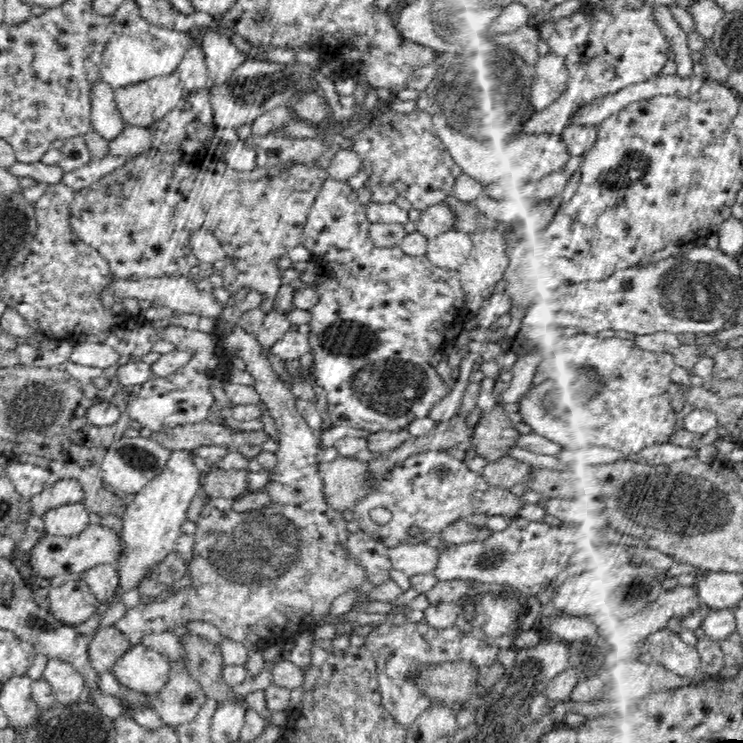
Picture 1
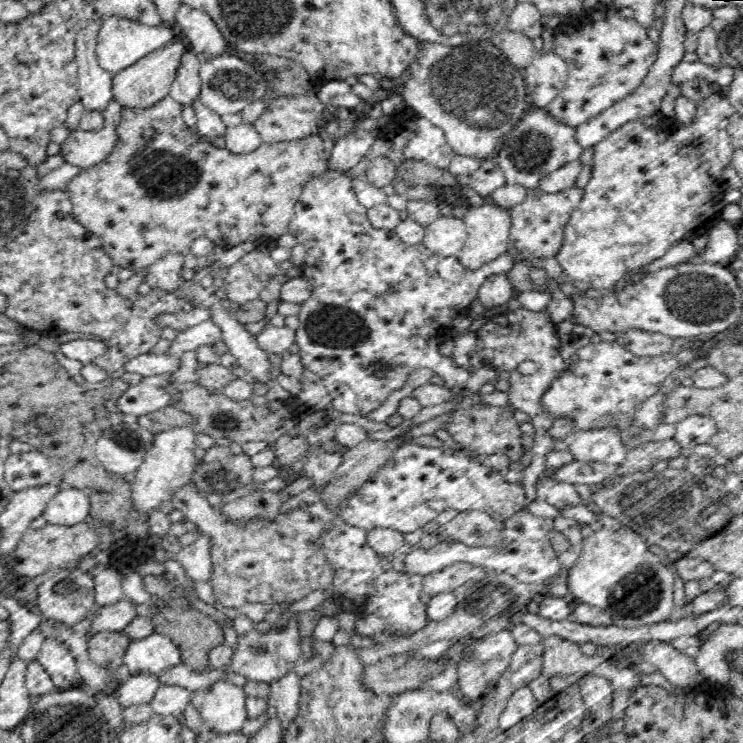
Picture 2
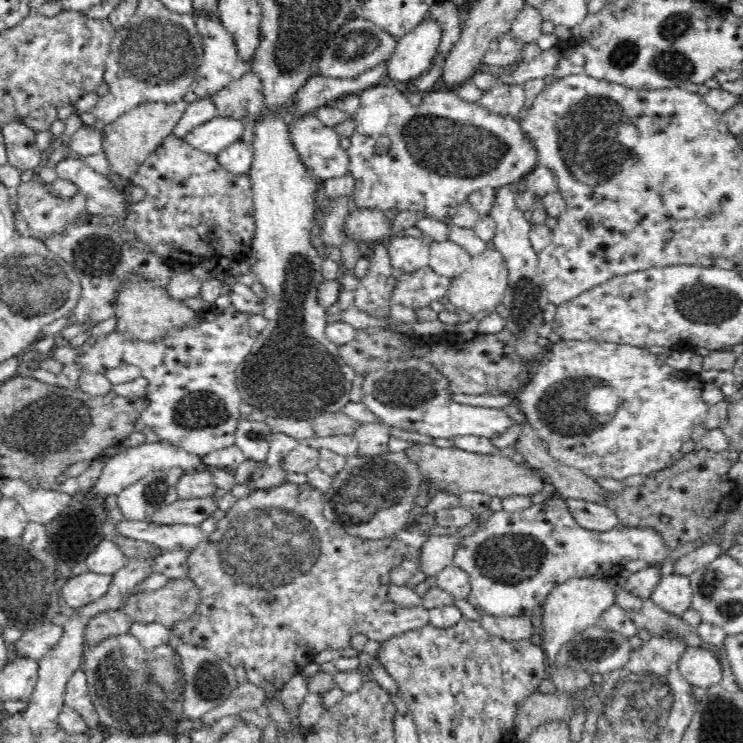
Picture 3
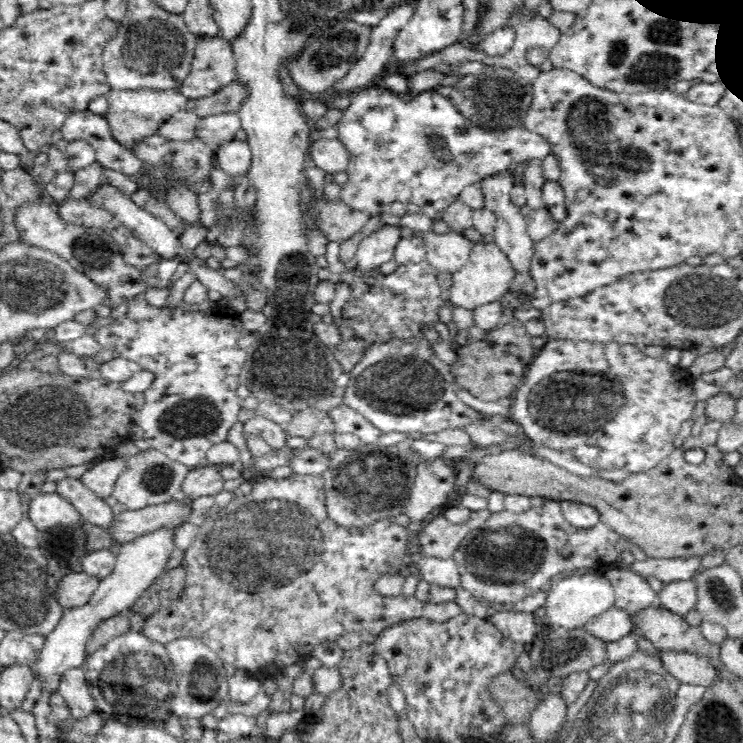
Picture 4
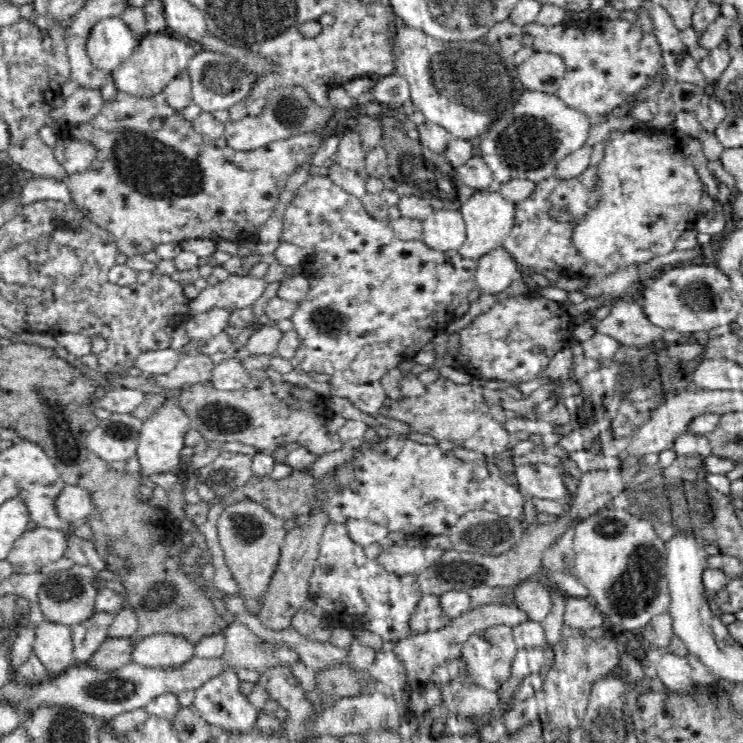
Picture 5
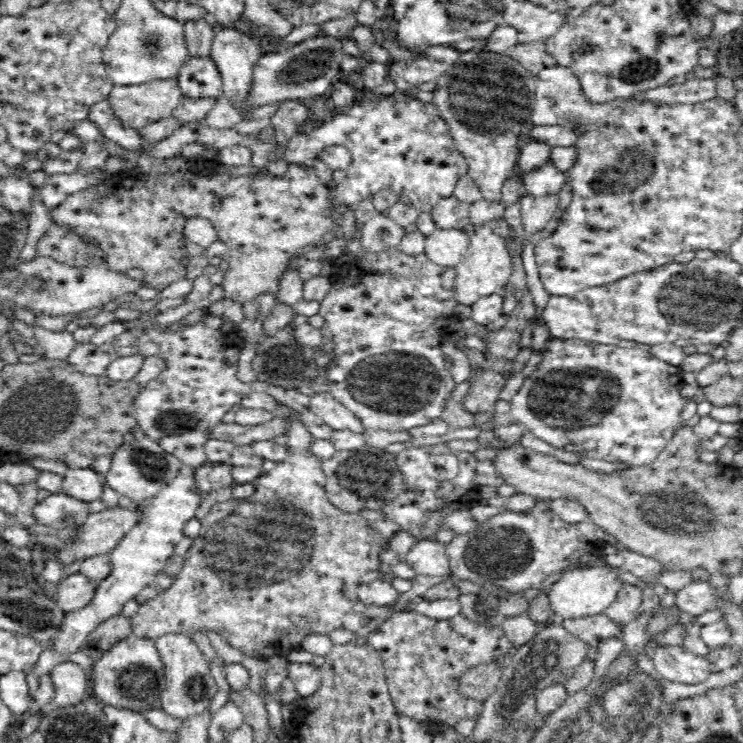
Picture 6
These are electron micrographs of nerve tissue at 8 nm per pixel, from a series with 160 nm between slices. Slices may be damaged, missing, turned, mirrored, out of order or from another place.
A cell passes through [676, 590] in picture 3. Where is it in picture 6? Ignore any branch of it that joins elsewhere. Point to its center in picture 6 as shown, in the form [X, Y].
[696, 598]

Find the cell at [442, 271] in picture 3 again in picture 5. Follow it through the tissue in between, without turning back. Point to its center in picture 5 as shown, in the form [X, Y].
[445, 231]

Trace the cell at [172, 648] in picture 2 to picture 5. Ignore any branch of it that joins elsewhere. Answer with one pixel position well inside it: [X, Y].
[167, 651]

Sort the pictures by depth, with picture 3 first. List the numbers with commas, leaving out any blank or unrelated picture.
3, 4, 6, 1, 2, 5

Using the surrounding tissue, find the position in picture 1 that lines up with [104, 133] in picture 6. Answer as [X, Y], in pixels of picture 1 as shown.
[106, 141]

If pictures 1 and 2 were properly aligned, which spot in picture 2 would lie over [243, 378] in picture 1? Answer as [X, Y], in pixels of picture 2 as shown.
[241, 370]

